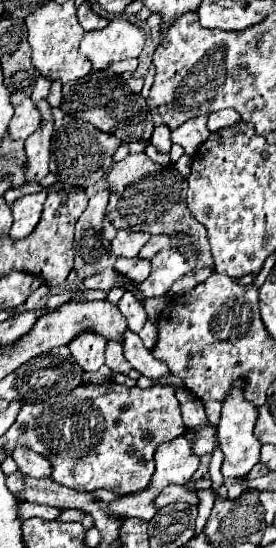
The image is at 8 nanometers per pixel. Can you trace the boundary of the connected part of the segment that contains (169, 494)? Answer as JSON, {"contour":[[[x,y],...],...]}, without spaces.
{"contour":[[[169,485],[169,487],[165,487],[165,489],[157,495],[157,499],[155,499],[153,505],[159,509],[159,507],[165,507],[165,505],[169,505],[169,503],[173,503],[173,501],[187,501],[187,503],[193,503],[193,505],[199,503],[195,491],[183,489],[181,485]]]}

